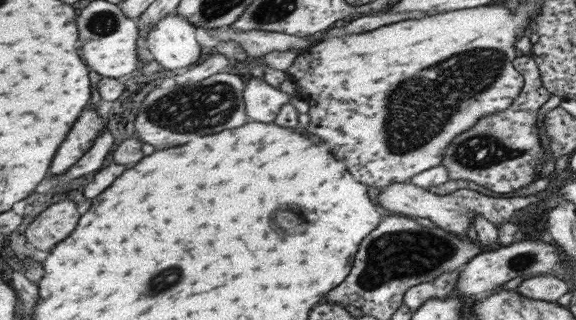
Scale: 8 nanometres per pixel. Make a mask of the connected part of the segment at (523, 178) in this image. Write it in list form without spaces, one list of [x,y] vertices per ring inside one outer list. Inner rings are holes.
[[[518,55],[512,66],[522,75],[522,86],[509,107],[480,117],[476,124],[453,137],[444,147],[440,165],[446,169],[449,180],[472,181],[500,194],[521,189],[535,181],[534,165],[544,156],[535,115],[551,94],[542,85],[531,55]]]

